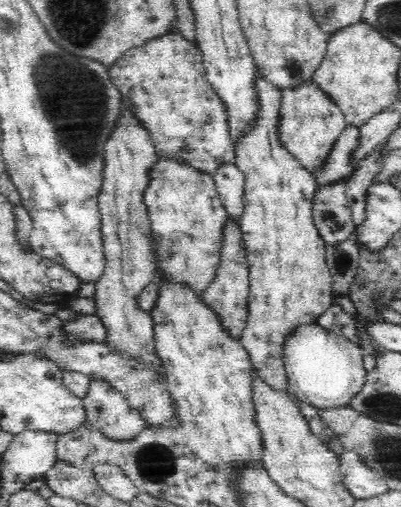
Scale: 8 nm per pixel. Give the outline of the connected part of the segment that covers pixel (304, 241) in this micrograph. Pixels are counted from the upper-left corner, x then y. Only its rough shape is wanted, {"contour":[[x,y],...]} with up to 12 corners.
{"contour":[[257,71],[261,114],[235,146],[249,293],[240,342],[289,392],[283,351],[334,304],[316,177],[278,140],[282,91]]}

